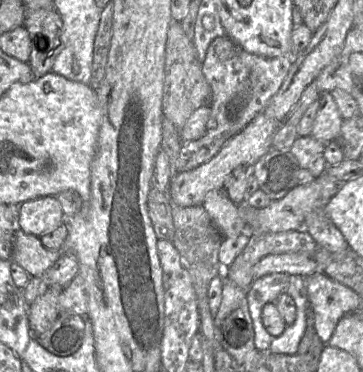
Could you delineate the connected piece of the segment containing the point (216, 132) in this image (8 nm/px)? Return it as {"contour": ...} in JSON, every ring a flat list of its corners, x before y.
{"contour":[[228,35,214,39,202,63,202,72,212,91,207,131,203,137,182,144,177,172,190,171,210,161,227,142,243,131,281,88,291,64,289,58,251,54]]}

